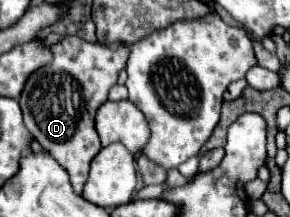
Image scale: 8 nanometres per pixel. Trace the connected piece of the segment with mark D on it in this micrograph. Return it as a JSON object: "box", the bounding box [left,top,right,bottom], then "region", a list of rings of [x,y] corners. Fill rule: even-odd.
{"box":[18,36,130,194],"region":[[[66,36],[62,42],[52,46],[52,64],[36,70],[28,78],[18,100],[28,132],[68,170],[78,194],[82,194],[92,158],[102,148],[94,128],[96,110],[108,100],[108,92],[116,84],[120,70],[126,68],[130,56],[128,48],[128,44],[106,46],[100,42],[86,42],[78,36]]]}

